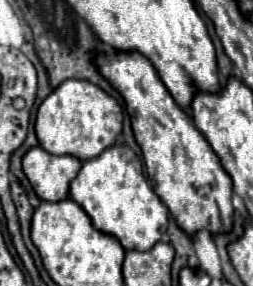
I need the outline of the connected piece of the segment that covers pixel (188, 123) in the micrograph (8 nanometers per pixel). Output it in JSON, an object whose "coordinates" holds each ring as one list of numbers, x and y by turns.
{"coordinates":[[99,53,95,57,95,63,101,71,101,75,123,95,127,103,127,111,131,117,135,139,143,151,143,159,147,165,147,177,153,183,153,191,161,197,177,225,193,237,197,231,207,229,211,233,231,233,233,229,233,183,231,177,225,173,225,169,219,163,219,157,207,143,207,139,199,133,199,129,193,125,191,117,173,101,169,89,165,89,163,81,159,79,153,65,141,55,141,53,117,53,117,57,109,57,107,53]]}

